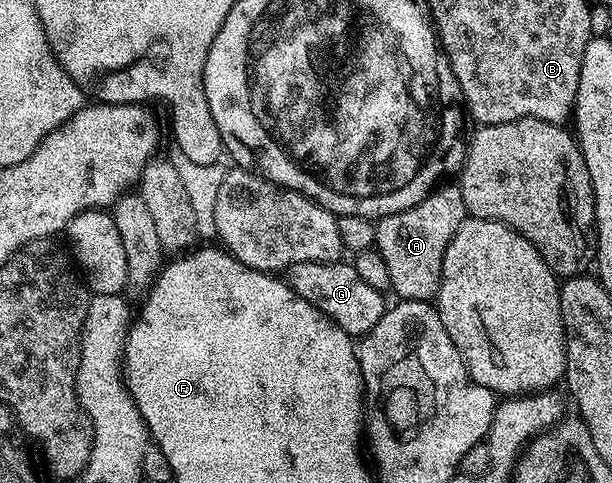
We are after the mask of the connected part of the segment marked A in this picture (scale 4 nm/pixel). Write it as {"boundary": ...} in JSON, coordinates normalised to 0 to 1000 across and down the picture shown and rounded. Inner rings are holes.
{"boundary":[[[742,379],[727,383],[711,389],[709,398],[701,400],[693,414],[680,420],[680,429],[673,429],[667,437],[616,451],[611,503],[618,524],[627,528],[627,545],[634,551],[637,598],[650,605],[649,613],[655,621],[708,625],[716,613],[716,596],[722,584],[725,520],[732,511],[739,487],[745,487],[745,478],[752,478],[752,462],[758,462],[765,447],[753,391]]]}

